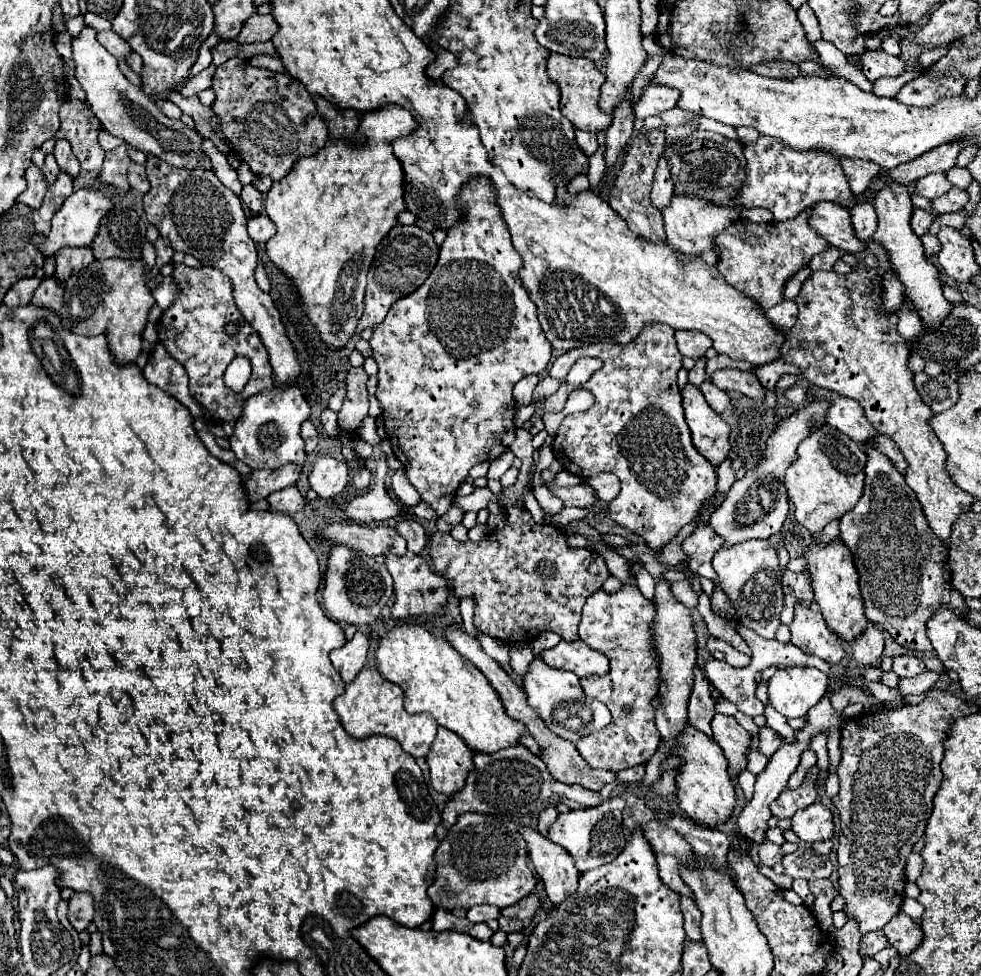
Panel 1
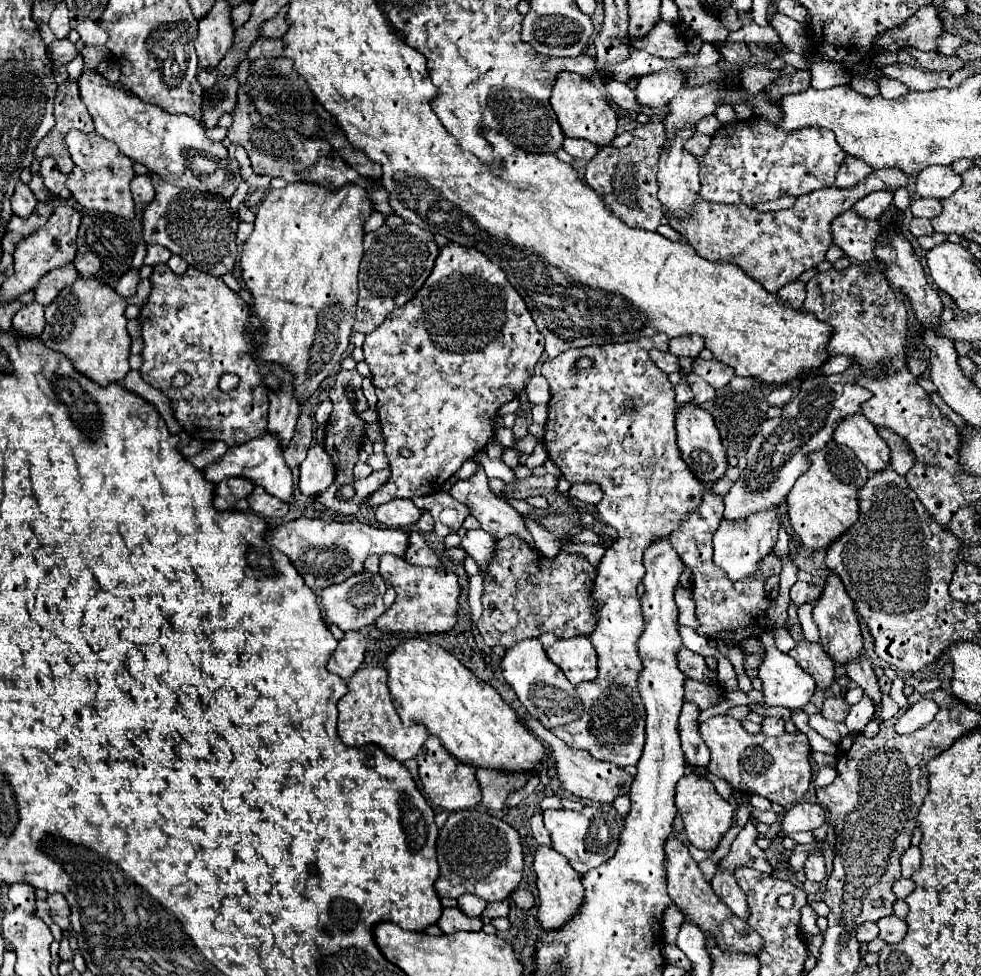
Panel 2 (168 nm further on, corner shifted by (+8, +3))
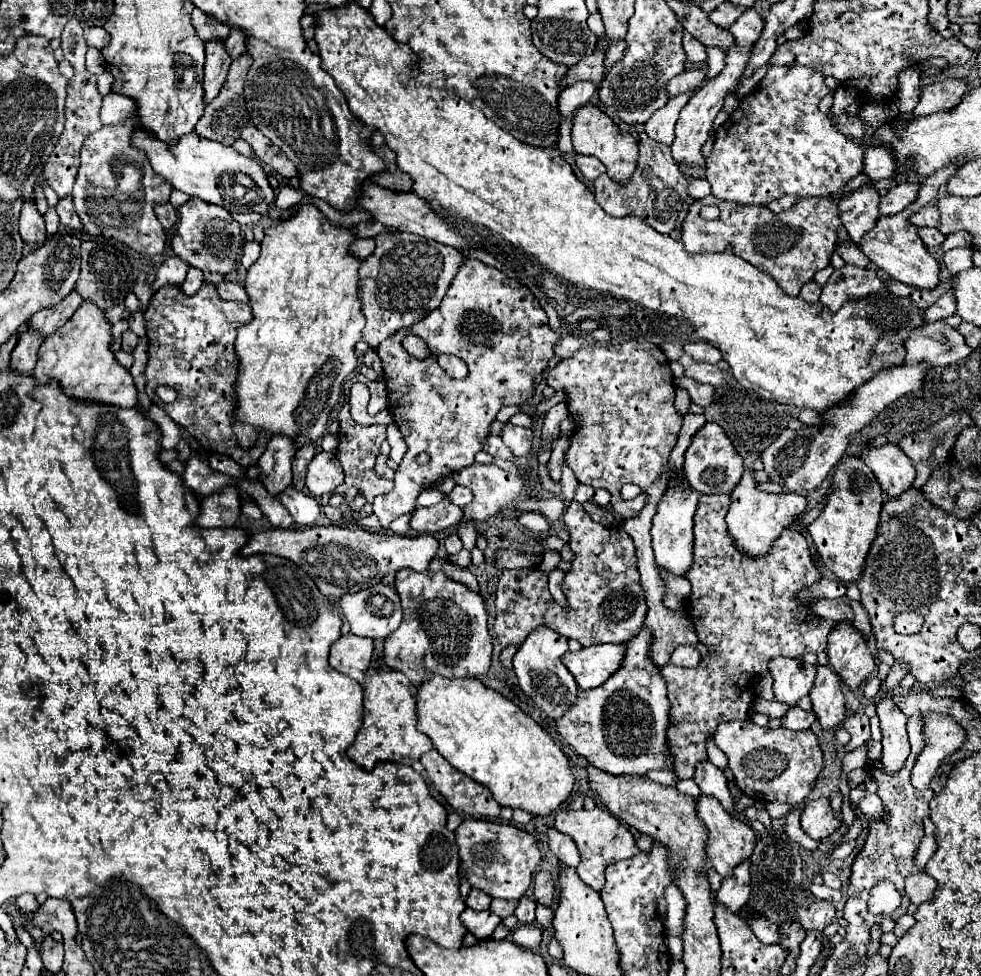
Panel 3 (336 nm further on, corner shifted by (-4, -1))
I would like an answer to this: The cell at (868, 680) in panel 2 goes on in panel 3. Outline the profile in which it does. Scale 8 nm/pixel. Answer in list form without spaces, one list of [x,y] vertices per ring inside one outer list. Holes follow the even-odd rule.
[[[882,698],[876,704],[876,712],[882,728],[882,770],[888,774],[896,774],[910,754],[906,734],[908,718],[896,708],[896,704],[890,698]]]

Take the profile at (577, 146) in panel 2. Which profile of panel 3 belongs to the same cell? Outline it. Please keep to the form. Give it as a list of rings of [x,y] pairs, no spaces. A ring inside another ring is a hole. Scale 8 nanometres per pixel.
[[[576,156],[574,158],[574,162],[576,162],[576,166],[580,168],[580,172],[582,172],[582,176],[586,178],[586,180],[596,180],[598,176],[602,176],[604,174],[604,164],[600,164],[594,156]]]

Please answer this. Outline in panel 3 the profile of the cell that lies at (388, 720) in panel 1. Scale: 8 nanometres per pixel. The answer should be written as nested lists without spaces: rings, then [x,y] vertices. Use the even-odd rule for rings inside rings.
[[[402,672],[374,674],[364,682],[362,728],[356,734],[354,744],[348,748],[348,758],[364,770],[372,770],[376,762],[412,764],[422,754],[432,750],[432,742],[416,728],[416,698],[410,686],[412,684]]]

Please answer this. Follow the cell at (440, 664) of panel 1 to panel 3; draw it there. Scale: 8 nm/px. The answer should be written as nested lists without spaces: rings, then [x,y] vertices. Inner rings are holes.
[[[428,676],[428,680],[418,688],[416,710],[418,730],[432,740],[438,754],[446,758],[456,770],[486,786],[500,806],[520,808],[532,816],[548,816],[564,802],[568,802],[574,790],[574,776],[564,752],[542,730],[542,726],[526,716],[512,700],[486,688],[480,680],[448,680],[444,676]]]

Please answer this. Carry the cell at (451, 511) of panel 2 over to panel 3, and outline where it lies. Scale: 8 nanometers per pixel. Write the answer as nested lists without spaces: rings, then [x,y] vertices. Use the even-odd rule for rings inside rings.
[[[474,464],[474,466],[466,466],[464,470],[458,470],[454,476],[454,482],[460,486],[468,486],[474,494],[474,500],[464,508],[464,518],[458,526],[458,536],[464,542],[464,548],[468,552],[472,552],[472,548],[476,546],[476,528],[474,528],[474,520],[482,522],[494,514],[498,514],[502,508],[508,508],[510,504],[514,504],[516,500],[522,498],[522,490],[524,490],[524,482],[518,474],[514,472],[506,472],[502,468],[498,468],[496,464]]]

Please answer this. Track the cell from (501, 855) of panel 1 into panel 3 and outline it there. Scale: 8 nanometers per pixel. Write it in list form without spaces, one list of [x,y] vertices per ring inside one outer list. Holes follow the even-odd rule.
[[[466,818],[456,830],[456,844],[460,846],[460,860],[468,868],[468,880],[474,888],[484,890],[492,898],[504,900],[518,900],[530,888],[534,868],[540,862],[540,850],[534,836],[528,832],[510,824]],[[470,866],[478,866],[482,870],[470,870]]]

